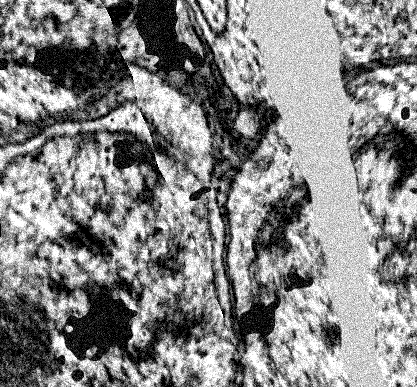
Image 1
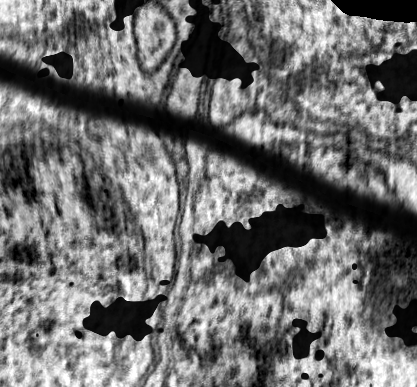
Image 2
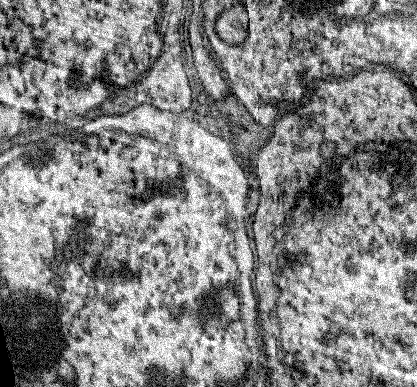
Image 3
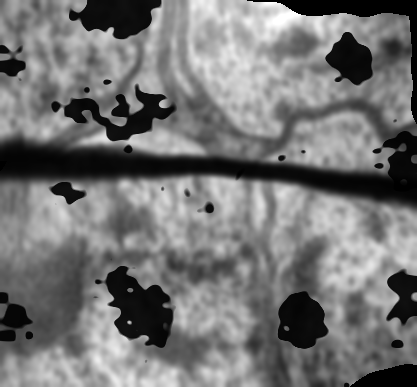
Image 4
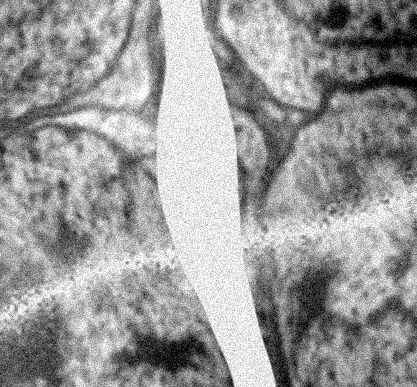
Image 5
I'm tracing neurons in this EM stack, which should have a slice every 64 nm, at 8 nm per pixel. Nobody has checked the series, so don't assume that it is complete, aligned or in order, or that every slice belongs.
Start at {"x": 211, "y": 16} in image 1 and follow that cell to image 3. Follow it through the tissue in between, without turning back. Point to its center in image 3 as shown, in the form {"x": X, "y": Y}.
{"x": 232, "y": 27}

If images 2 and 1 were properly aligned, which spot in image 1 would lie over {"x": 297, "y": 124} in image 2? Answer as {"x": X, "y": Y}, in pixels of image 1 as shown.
{"x": 90, "y": 115}

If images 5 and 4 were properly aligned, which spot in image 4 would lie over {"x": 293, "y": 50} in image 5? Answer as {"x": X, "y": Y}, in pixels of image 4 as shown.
{"x": 255, "y": 80}

